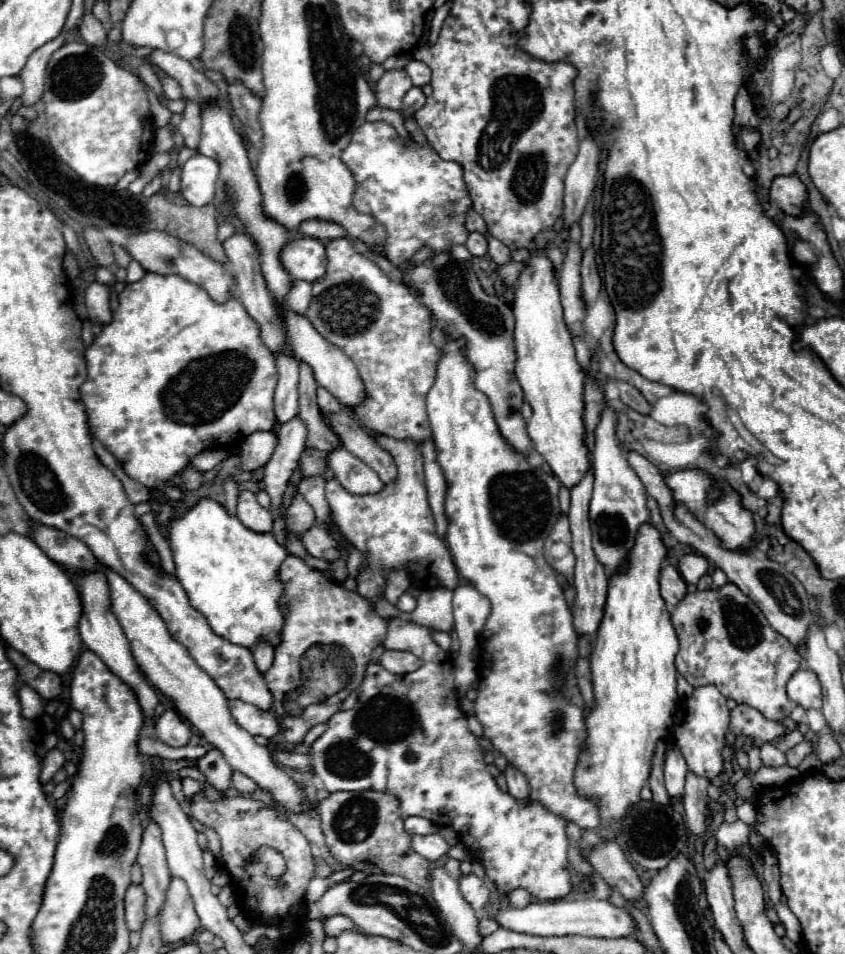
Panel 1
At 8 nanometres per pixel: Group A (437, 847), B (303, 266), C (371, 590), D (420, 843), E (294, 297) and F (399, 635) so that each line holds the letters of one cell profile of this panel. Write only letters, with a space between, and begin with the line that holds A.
A D
B
C
E
F

